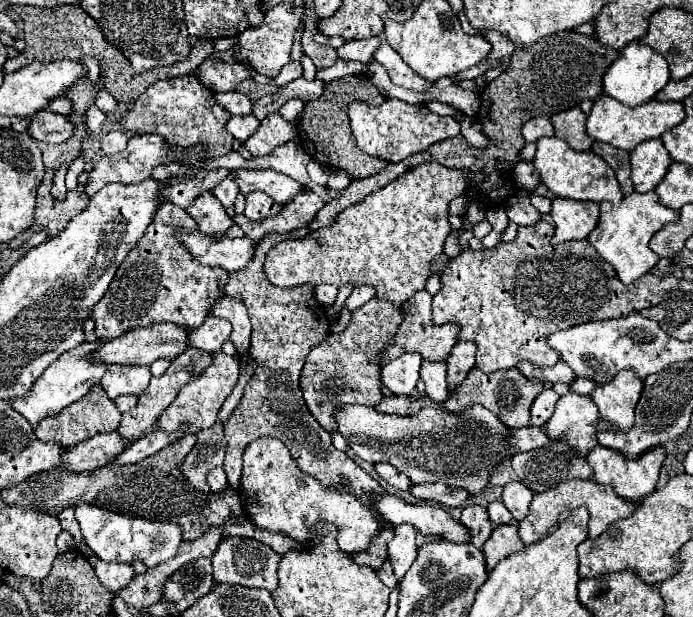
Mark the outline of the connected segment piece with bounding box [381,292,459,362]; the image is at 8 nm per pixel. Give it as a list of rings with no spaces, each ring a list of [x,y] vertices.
[[[417,292],[415,296],[411,296],[401,306],[401,310],[403,310],[403,322],[401,322],[397,334],[393,336],[393,340],[387,342],[387,348],[381,354],[381,362],[393,360],[393,358],[401,356],[403,352],[419,352],[423,356],[423,360],[431,360],[431,362],[447,360],[453,346],[457,344],[457,334],[459,334],[457,324],[443,324],[443,326],[431,324],[431,318],[427,314],[427,292]]]

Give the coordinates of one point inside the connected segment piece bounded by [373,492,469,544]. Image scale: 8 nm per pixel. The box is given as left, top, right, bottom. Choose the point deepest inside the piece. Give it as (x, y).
(429, 520)

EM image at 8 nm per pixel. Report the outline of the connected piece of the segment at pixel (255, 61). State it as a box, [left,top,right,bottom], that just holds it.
[239,4,305,78]

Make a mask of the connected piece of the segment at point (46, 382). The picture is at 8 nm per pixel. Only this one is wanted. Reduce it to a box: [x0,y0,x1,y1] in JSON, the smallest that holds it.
[11,342,107,426]

